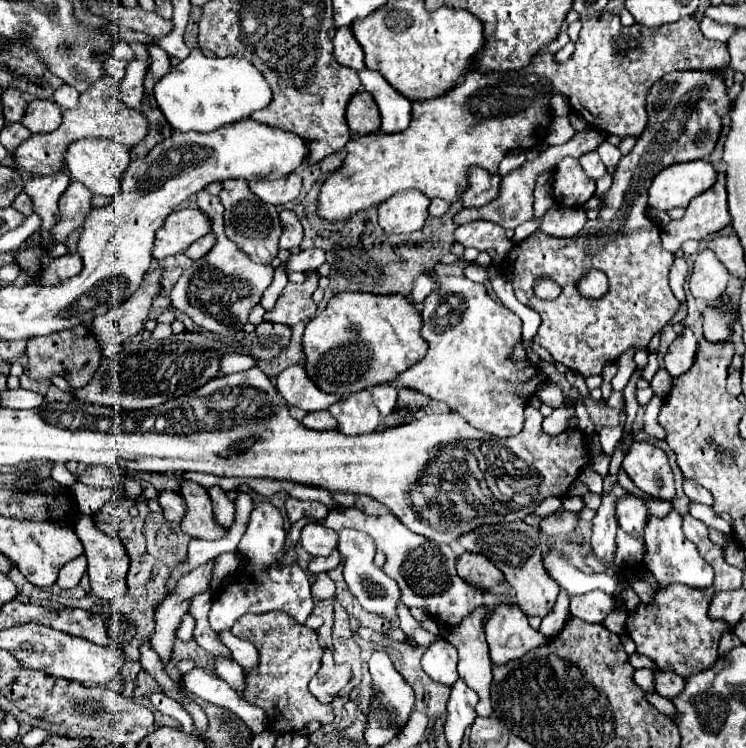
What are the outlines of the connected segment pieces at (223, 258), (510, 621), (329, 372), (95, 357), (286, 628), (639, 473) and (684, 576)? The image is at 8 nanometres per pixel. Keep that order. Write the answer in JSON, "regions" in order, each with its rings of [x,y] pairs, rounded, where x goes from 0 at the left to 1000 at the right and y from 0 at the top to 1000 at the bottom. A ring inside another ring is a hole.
{"regions":[[[[273,254],[265,257],[265,278],[271,281],[271,286],[276,286],[282,291],[284,310],[290,313],[290,326],[282,334],[282,340],[276,340],[265,350],[260,350],[239,372],[239,377],[233,380],[233,385],[228,390],[228,409],[252,420],[257,425],[257,430],[265,433],[265,439],[271,439],[273,444],[290,447],[295,452],[311,452],[319,444],[324,444],[327,433],[332,430],[335,414],[349,404],[354,388],[365,380],[367,356],[338,350],[332,345],[332,340],[324,340],[324,334],[319,334],[319,329],[314,329],[314,324],[308,324],[303,318],[300,297],[298,297],[300,278],[298,278],[292,262],[284,262]],[[319,372],[324,372],[335,380],[332,396],[319,396],[319,390],[314,388],[314,374],[319,374]]],[[[670,807],[649,837],[660,888],[678,888],[705,872],[737,858],[727,845],[710,840],[705,821],[692,807]]],[[[491,390],[450,393],[408,439],[408,495],[429,521],[453,529],[525,511],[536,497],[568,479],[574,460],[563,449],[563,439],[563,417],[547,398]]],[[[107,433],[97,441],[72,444],[67,449],[40,452],[38,463],[35,463],[35,476],[38,476],[40,505],[56,511],[70,503],[83,503],[86,508],[91,508],[91,513],[97,519],[115,516],[115,511],[121,511],[121,505],[126,503],[126,497],[134,489],[134,468],[131,468],[129,452],[123,449],[123,444],[115,433]]],[[[354,818],[327,821],[319,826],[311,837],[311,848],[338,858],[346,866],[346,890],[327,898],[330,920],[322,930],[357,952],[357,965],[365,979],[399,979],[418,963],[429,968],[442,968],[448,963],[445,947],[429,941],[413,922],[413,912],[426,898],[429,880],[434,874],[421,842],[394,832],[386,821]]],[[[850,588],[836,610],[834,626],[866,660],[885,668],[903,666],[903,634],[898,628],[895,610],[885,596]]],[[[898,682],[890,693],[869,690],[866,709],[863,709],[863,722],[866,722],[866,741],[863,741],[863,757],[874,762],[885,783],[898,783],[898,781],[920,781],[928,786],[949,786],[954,781],[954,759],[952,754],[936,741],[933,730],[917,717],[914,711],[914,690],[906,682]]]]}

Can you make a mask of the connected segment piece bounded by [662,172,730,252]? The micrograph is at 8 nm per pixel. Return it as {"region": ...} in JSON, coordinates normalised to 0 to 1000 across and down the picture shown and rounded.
{"region":[[[962,230],[960,246],[925,267],[917,291],[901,294],[887,305],[887,326],[893,334],[906,337],[920,321],[944,321],[946,316],[965,310],[979,299],[976,270],[973,270],[973,238]]]}

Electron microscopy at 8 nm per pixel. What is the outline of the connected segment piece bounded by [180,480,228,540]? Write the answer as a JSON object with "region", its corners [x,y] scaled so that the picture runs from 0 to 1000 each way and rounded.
{"region":[[[244,642],[241,660],[249,668],[249,690],[241,698],[241,706],[260,717],[273,722],[292,722],[306,714],[303,706],[292,703],[284,684],[284,671],[279,663],[279,655],[271,647],[263,647],[257,642]]]}

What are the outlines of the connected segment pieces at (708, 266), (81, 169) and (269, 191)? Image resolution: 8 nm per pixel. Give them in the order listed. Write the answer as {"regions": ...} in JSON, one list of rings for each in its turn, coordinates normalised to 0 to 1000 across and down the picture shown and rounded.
{"regions":[[[[941,334],[930,350],[930,364],[925,369],[925,390],[930,398],[941,398],[946,404],[957,404],[971,393],[976,382],[976,361],[960,345],[954,334]]],[[[110,184],[91,195],[86,217],[97,238],[110,243],[123,259],[153,265],[161,257],[161,241],[174,219],[174,206],[169,195],[147,190],[145,184]]],[[[386,233],[373,241],[338,241],[332,243],[338,259],[343,259],[357,273],[383,273],[399,265],[405,251],[405,238],[399,233]]]]}

